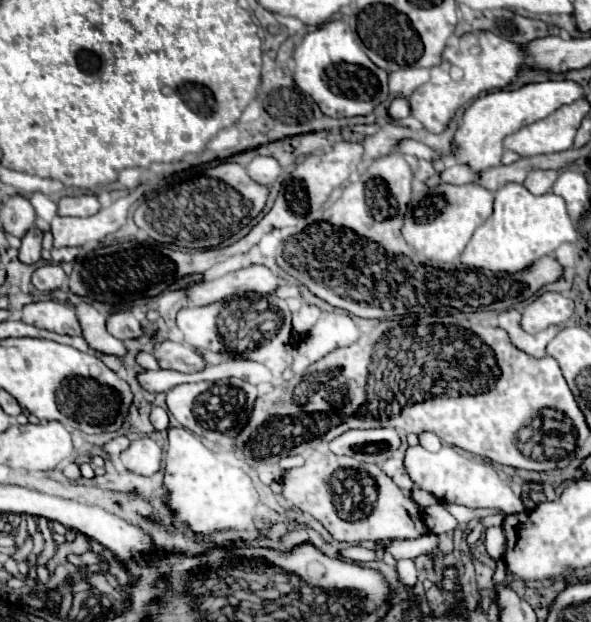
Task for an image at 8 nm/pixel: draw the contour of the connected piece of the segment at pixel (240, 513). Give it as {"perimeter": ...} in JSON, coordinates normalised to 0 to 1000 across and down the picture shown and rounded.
{"perimeter":[[[284,688],[284,707],[288,717],[277,778],[284,785],[284,814],[298,826],[298,833],[342,862],[382,849],[426,849],[437,804],[437,791],[426,772],[406,752],[372,740],[338,711],[332,698],[315,688]]]}

